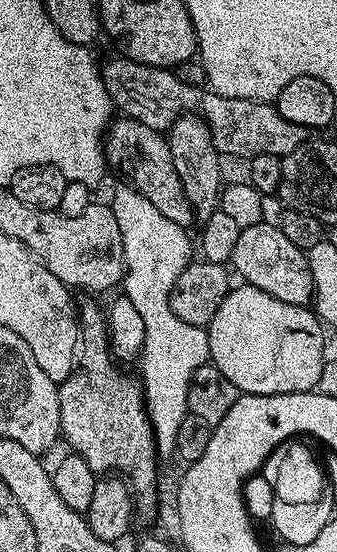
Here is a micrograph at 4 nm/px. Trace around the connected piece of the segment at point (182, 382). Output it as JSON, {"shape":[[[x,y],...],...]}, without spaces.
{"shape":[[[124,187],[111,200],[111,208],[115,219],[119,219],[119,231],[123,235],[123,251],[125,252],[125,275],[123,278],[123,293],[131,299],[131,304],[143,317],[146,328],[145,346],[139,356],[141,363],[141,377],[143,392],[145,394],[145,410],[149,416],[149,422],[153,428],[153,438],[157,444],[158,458],[173,457],[176,454],[176,440],[179,427],[185,416],[190,414],[187,401],[187,391],[195,371],[201,365],[209,361],[209,334],[200,325],[183,323],[171,311],[169,306],[169,294],[173,292],[179,275],[189,266],[195,249],[189,246],[189,237],[186,230],[179,223],[171,223],[171,219],[159,212],[151,204],[151,199],[143,199],[139,191],[131,187]]]}

